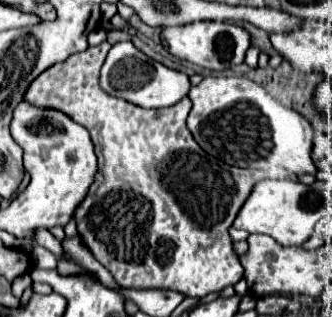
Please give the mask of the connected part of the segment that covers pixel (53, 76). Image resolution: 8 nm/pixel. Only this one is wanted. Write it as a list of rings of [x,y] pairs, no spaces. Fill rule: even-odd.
[[[105,41],[49,67],[31,83],[25,95],[25,101],[39,107],[59,109],[73,121],[81,123],[91,133],[95,153],[103,155],[97,181],[75,211],[77,229],[83,243],[89,247],[93,257],[109,269],[121,287],[161,287],[181,291],[187,297],[205,297],[211,291],[221,291],[227,285],[235,285],[243,277],[243,267],[239,257],[235,257],[233,241],[227,229],[231,227],[243,201],[249,197],[257,171],[231,167],[215,157],[211,169],[211,155],[207,155],[195,143],[185,125],[191,109],[189,97],[165,109],[143,109],[123,99],[105,95],[105,91],[99,87],[99,73],[109,49],[111,45]]]

